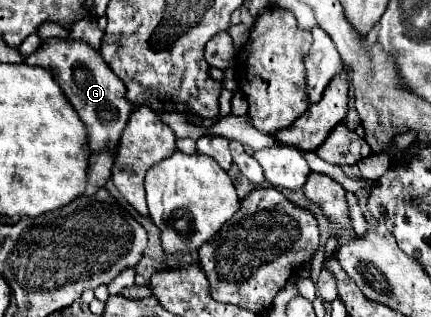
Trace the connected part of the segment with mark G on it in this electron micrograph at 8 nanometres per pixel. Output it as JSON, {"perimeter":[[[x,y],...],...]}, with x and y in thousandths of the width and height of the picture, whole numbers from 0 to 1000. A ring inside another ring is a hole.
{"perimeter":[[[116,120],[79,170],[60,177],[60,202],[93,208],[121,227],[130,265],[144,278],[167,341],[200,397],[204,467],[213,486],[246,467],[265,473],[274,461],[278,423],[311,328],[302,328],[302,315],[292,309],[292,278],[283,271],[283,252],[246,208],[246,196],[237,196],[237,177],[209,139],[190,126]]]}

